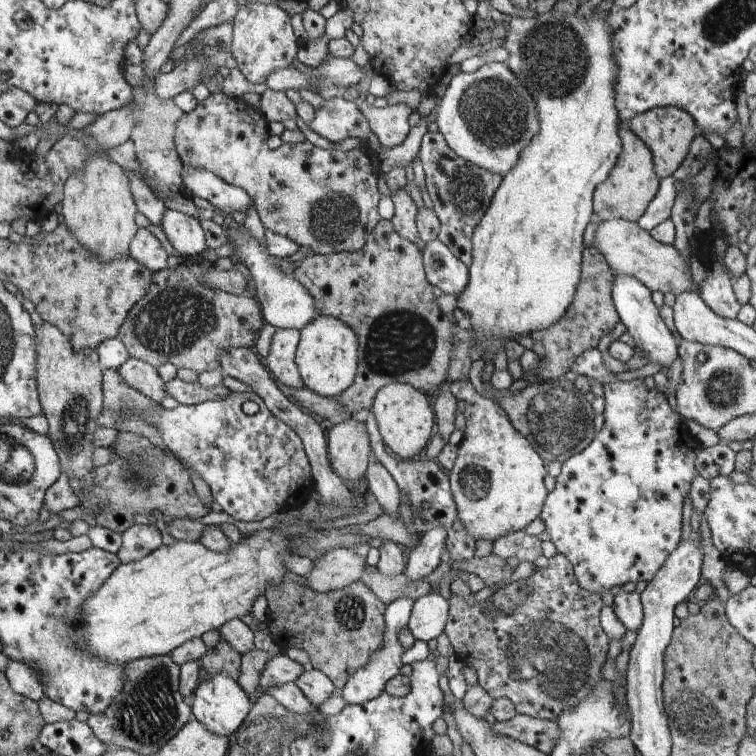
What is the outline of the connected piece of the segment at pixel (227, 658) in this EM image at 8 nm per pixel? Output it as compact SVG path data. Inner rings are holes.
M221 638L218 646L207 648L204 656L200 658L199 682L206 682L215 674L226 674L232 680L240 678L241 654L236 652L225 639Z

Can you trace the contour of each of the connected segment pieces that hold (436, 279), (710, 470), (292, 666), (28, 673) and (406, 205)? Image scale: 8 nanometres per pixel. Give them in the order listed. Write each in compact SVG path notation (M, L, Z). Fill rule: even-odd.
M440 240L426 243L424 251L426 278L443 294L457 296L468 286L469 268L454 256Z
M718 443L708 448L701 449L694 460L696 471L704 479L712 479L713 476L729 476L736 460L736 452L727 443Z
M280 653L266 662L260 674L260 686L270 690L273 686L280 686L280 684L295 683L304 667L303 664L298 664L295 660Z
M9 660L6 676L9 676L9 682L13 686L14 692L18 692L18 694L37 703L46 697L41 676L34 668L30 668L22 662Z
M406 189L394 192L391 197L395 206L394 218L392 218L393 227L397 229L397 232L404 240L409 240L416 244L420 238L418 230L416 230L417 207L414 200Z

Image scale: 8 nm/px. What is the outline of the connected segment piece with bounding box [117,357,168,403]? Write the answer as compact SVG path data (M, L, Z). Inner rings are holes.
M129 357L117 370L128 386L146 394L152 401L160 403L168 396L166 383L160 378L157 368L142 359Z

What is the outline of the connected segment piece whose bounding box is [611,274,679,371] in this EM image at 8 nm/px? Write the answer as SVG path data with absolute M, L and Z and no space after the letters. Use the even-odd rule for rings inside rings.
M616 274L611 293L620 320L626 326L630 336L634 338L636 349L640 350L650 362L660 364L663 371L666 371L678 358L679 346L676 344L676 338L672 335L672 331L668 329L658 313L658 307L652 300L653 292L648 286L644 286L640 280L636 280L634 276Z

